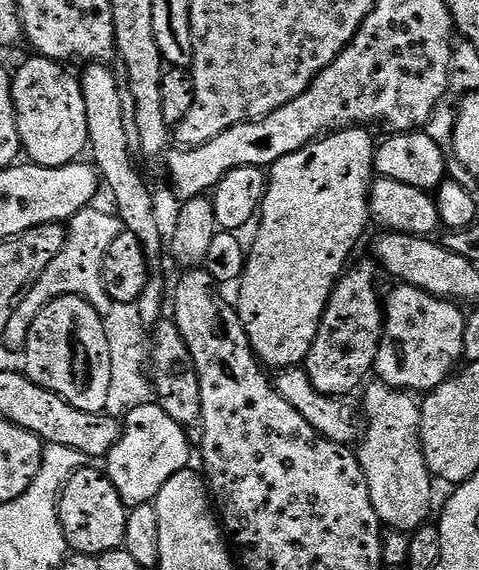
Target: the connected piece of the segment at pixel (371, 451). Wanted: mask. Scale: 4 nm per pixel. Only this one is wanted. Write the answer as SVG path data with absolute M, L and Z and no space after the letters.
M381 383L373 384L365 386L367 389L366 405L364 401L364 417L365 420L367 417L370 422L366 425L366 434L363 437L361 434L356 456L366 476L372 507L376 511L379 521L387 530L409 535L431 520L430 508L434 505L435 482L432 480L429 467L426 466L426 457L422 454L422 432L420 431L422 407L419 398L409 392L392 389Z

